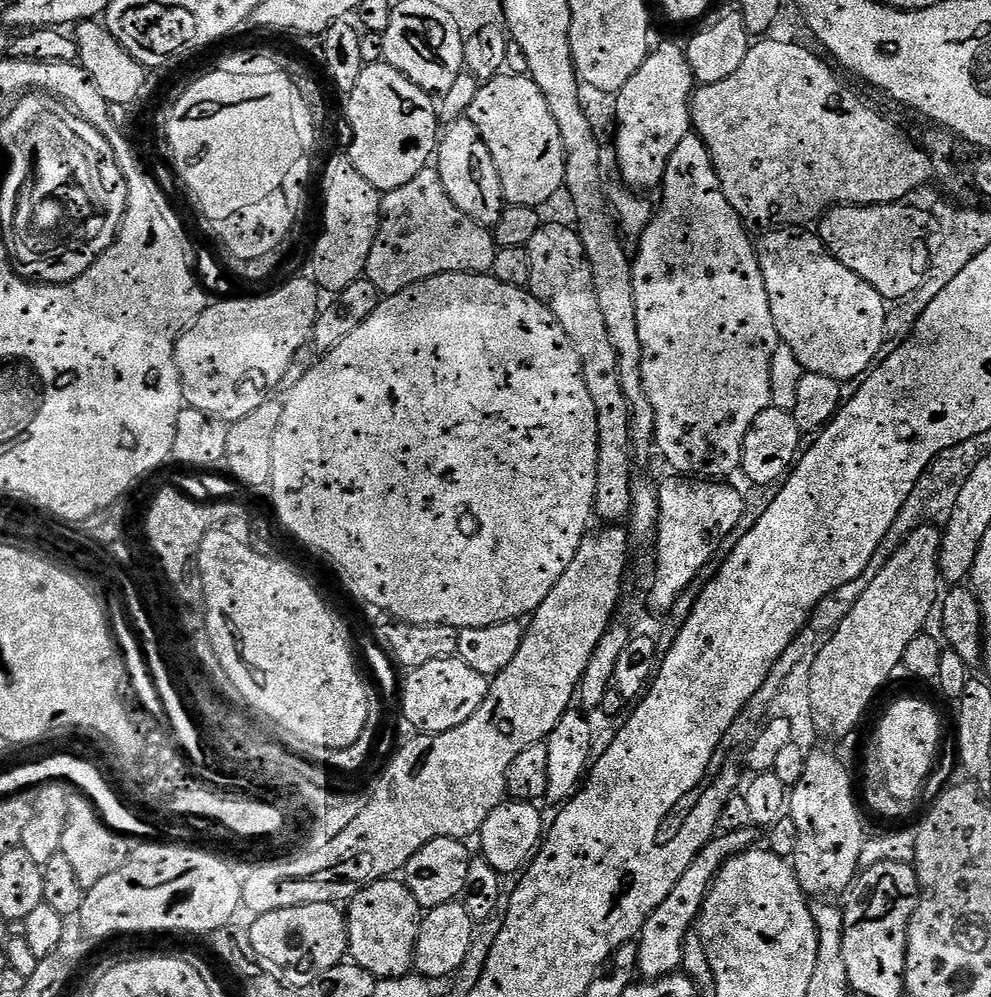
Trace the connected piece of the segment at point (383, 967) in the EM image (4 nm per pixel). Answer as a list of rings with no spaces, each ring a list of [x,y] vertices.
[[[403,879],[375,880],[360,889],[346,908],[348,918],[348,956],[351,963],[365,968],[380,980],[397,980],[413,971],[414,950],[422,919],[419,902],[410,894]]]

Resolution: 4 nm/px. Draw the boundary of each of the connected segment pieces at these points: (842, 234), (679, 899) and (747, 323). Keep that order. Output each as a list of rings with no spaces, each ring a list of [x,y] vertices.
[[[897,202],[837,206],[824,213],[818,224],[818,235],[832,251],[832,256],[838,258],[842,266],[846,266],[846,270],[854,270],[854,274],[858,274],[862,282],[870,282],[870,286],[874,286],[874,290],[878,290],[878,294],[882,294],[885,301],[904,302],[915,297],[916,291],[922,287],[928,275],[930,232],[927,232],[927,228],[930,228],[929,213]]]
[[[743,828],[733,832],[720,832],[712,837],[705,848],[684,868],[682,878],[674,882],[670,894],[666,894],[666,902],[646,918],[644,929],[638,937],[638,958],[636,966],[639,975],[644,980],[661,980],[664,976],[679,973],[682,968],[682,950],[694,925],[699,921],[700,912],[704,908],[704,900],[712,884],[716,881],[717,874],[722,870],[725,860],[737,856],[740,852],[747,852],[757,843],[757,833],[752,828]]]
[[[689,134],[682,138],[682,142],[678,142],[674,154],[670,154],[670,162],[666,162],[660,194],[658,211],[647,228],[640,233],[640,245],[636,252],[634,248],[632,256],[634,306],[638,309],[638,338],[642,342],[642,386],[646,390],[646,398],[650,398],[650,406],[654,406],[654,444],[658,452],[664,455],[665,462],[672,467],[673,473],[689,478],[728,478],[732,471],[740,468],[742,446],[754,418],[758,418],[758,414],[762,414],[762,410],[769,408],[772,403],[771,359],[774,358],[776,348],[781,345],[780,335],[774,326],[774,314],[770,314],[770,298],[766,298],[766,282],[762,282],[760,260],[756,257],[757,245],[748,237],[749,229],[742,217],[734,210],[734,206],[730,206],[730,202],[726,202],[726,194],[722,194],[722,182],[718,182],[718,174],[714,170],[712,155],[699,136]]]

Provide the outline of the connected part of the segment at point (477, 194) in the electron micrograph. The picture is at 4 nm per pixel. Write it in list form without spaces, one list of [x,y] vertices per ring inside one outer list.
[[[468,119],[453,121],[450,127],[452,129],[449,132],[447,129],[439,141],[438,159],[434,164],[442,178],[442,186],[446,186],[446,194],[450,194],[450,202],[454,202],[454,206],[458,206],[462,214],[474,218],[474,222],[479,224],[494,226],[506,207],[502,182],[498,178],[494,158],[490,158],[490,150],[486,150],[486,142],[482,142],[478,130]]]

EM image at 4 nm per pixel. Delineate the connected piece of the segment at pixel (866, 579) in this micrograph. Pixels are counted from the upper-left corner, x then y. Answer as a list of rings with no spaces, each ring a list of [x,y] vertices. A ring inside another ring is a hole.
[[[967,440],[960,444],[958,447],[952,448],[950,451],[944,451],[938,458],[932,460],[931,465],[924,472],[922,478],[919,479],[914,491],[910,494],[910,498],[906,500],[906,504],[902,506],[902,510],[898,512],[897,518],[894,520],[890,530],[886,532],[882,542],[879,543],[878,548],[875,550],[874,555],[870,558],[870,563],[858,578],[854,578],[853,582],[848,582],[840,587],[834,593],[840,600],[850,600],[852,603],[858,602],[863,594],[866,594],[866,589],[874,582],[882,570],[886,568],[887,562],[898,551],[901,545],[904,544],[906,537],[910,535],[913,529],[920,526],[923,521],[923,514],[926,504],[931,500],[932,496],[938,495],[944,488],[950,487],[952,484],[957,485],[962,479],[965,479],[971,466],[974,462],[974,455],[972,456],[973,441]]]

